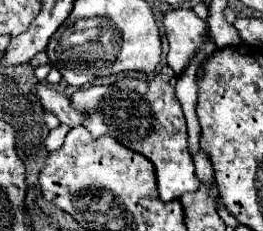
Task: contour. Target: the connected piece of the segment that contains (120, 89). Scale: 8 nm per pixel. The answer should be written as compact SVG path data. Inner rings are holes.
M164 65L156 75L148 75L144 79L120 77L110 85L88 85L70 95L70 103L84 115L82 125L90 131L92 139L110 135L120 141L120 145L142 153L154 163L162 201L180 199L182 193L196 191L200 185L192 155L188 151L186 119L174 87L176 77L172 69Z

